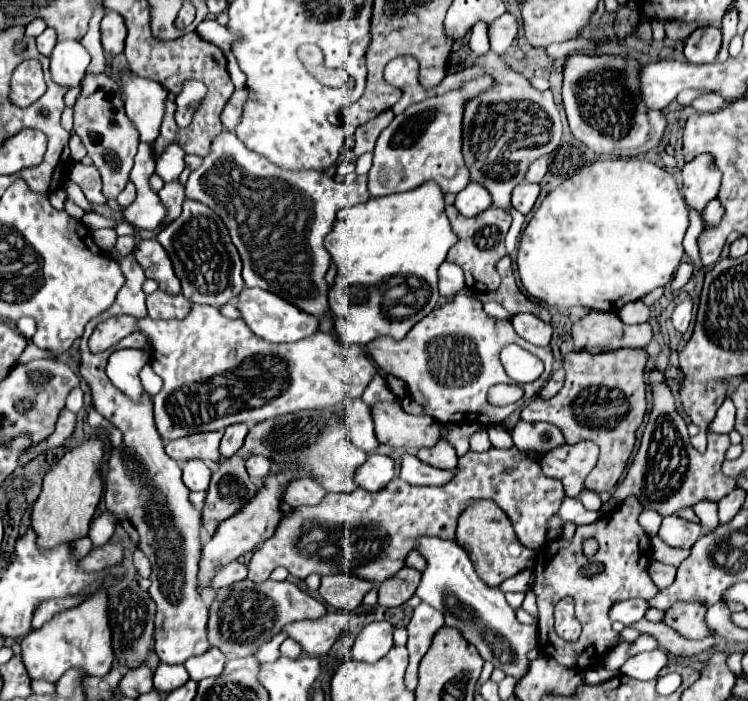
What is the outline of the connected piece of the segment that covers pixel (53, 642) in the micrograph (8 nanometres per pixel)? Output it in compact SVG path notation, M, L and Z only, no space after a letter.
M103 586L93 592L93 598L85 598L79 606L55 614L41 630L31 630L23 642L23 662L29 676L43 678L47 682L57 682L63 672L77 666L89 670L91 676L105 676L113 664L113 646L109 634L109 618L105 614L105 590Z

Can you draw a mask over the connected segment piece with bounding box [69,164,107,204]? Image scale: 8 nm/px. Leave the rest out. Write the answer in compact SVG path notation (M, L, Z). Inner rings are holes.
M75 164L71 168L71 180L75 180L83 194L87 196L87 200L91 204L107 204L107 198L101 192L101 176L99 170L95 166L83 166L83 164Z

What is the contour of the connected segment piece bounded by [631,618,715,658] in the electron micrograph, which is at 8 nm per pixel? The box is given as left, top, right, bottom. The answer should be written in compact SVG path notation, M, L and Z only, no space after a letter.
M645 618L635 622L631 628L635 628L639 634L653 636L657 640L659 648L665 650L667 654L673 654L673 656L683 656L685 658L685 656L701 654L701 652L711 650L715 646L715 638L703 638L703 640L681 638L675 630L671 630L663 622L649 622Z

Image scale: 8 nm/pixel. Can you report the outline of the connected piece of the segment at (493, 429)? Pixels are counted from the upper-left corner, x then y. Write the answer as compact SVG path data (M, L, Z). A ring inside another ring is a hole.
M492 424L488 428L488 436L491 444L499 449L509 449L514 446L512 437L509 433L503 431L501 424Z

